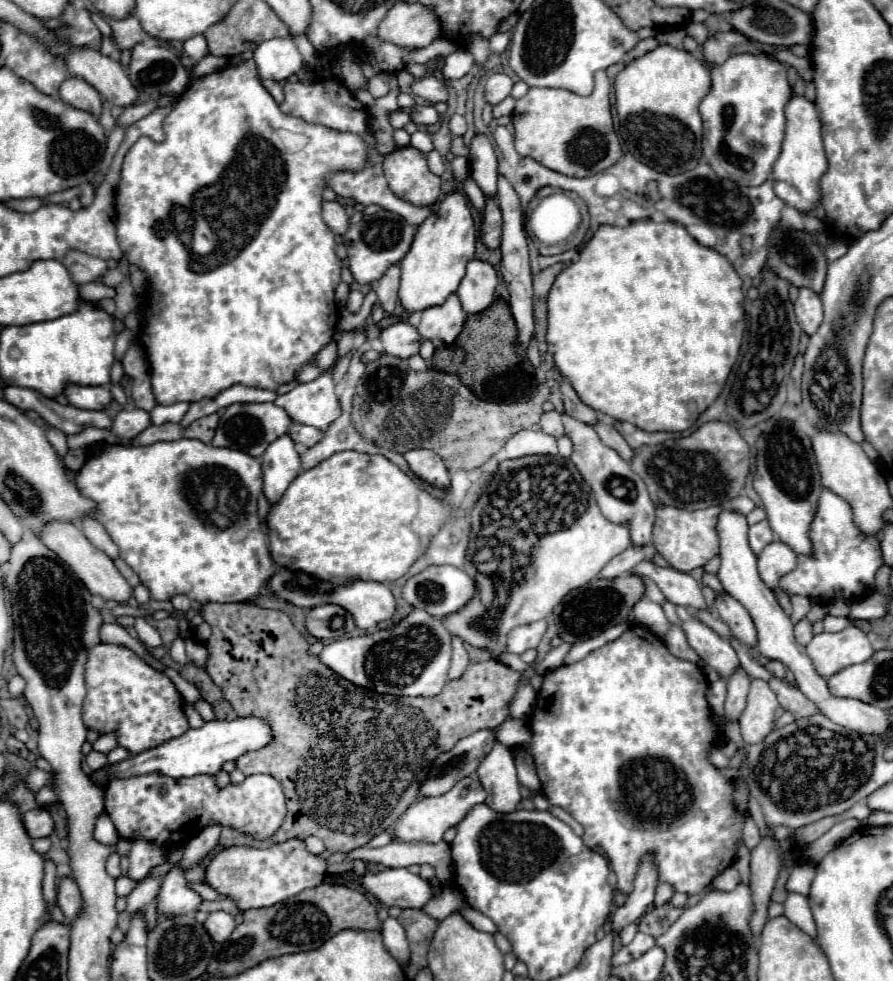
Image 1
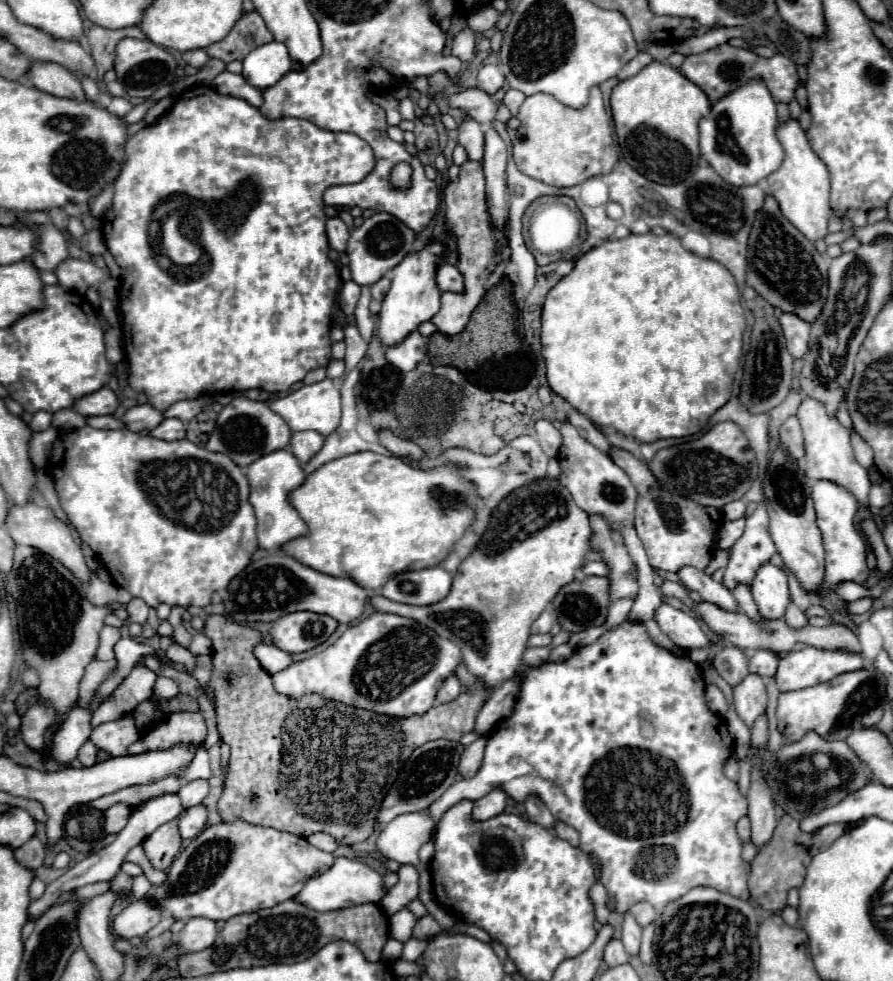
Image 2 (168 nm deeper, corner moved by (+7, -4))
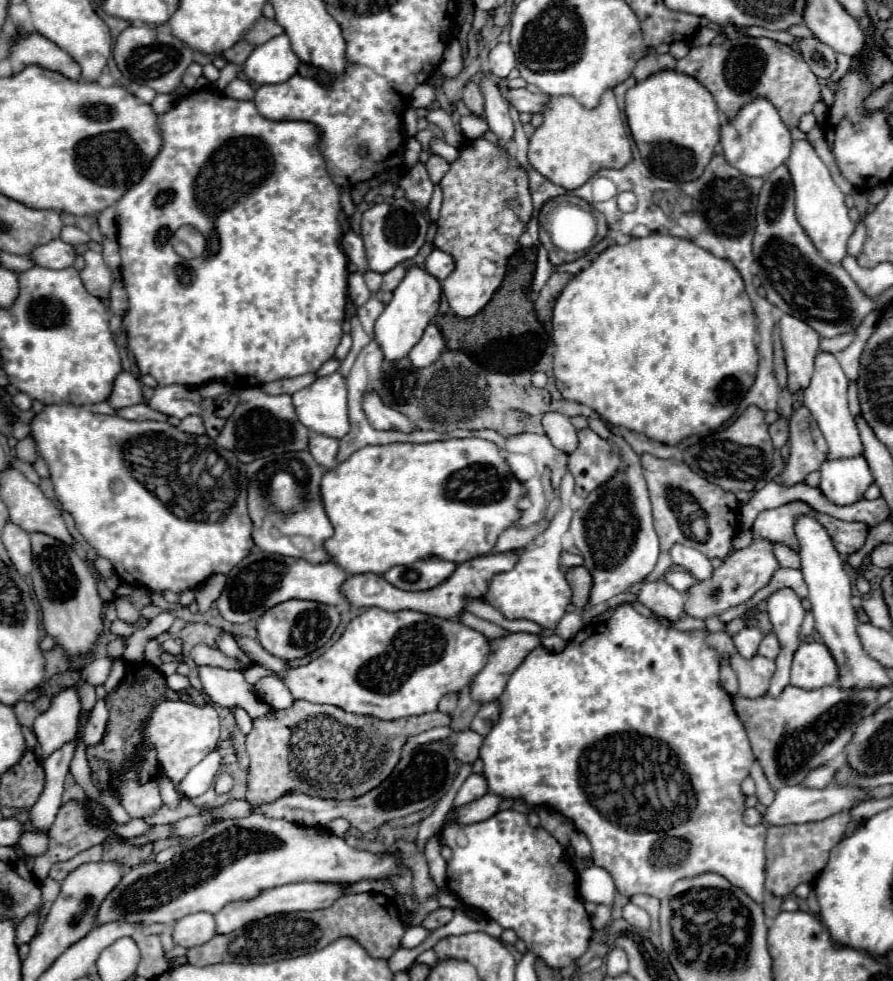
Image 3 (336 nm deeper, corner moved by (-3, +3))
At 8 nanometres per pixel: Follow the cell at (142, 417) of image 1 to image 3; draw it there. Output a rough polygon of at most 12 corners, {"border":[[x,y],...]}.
{"border":[[155,387],[149,405],[185,419],[201,411],[197,387]]}

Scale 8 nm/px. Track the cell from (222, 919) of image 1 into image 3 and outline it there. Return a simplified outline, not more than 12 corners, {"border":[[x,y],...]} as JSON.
{"border":[[211,913],[175,921],[173,941],[185,949],[215,935]]}

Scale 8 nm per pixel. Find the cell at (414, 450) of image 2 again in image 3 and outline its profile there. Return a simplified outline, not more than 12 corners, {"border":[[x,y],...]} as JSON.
{"border":[[365,391],[363,413],[379,431],[413,431],[403,413]]}

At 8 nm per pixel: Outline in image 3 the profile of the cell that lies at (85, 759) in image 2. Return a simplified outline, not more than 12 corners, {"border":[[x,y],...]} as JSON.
{"border":[[99,697],[85,723],[85,743],[97,745],[107,725],[107,707]]}

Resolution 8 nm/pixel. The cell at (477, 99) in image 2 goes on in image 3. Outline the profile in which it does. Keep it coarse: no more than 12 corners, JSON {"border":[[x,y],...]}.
{"border":[[527,89],[503,93],[517,111],[543,113],[549,97]]}

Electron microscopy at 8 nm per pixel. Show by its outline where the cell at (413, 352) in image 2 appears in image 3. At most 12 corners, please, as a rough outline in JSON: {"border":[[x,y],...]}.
{"border":[[431,323],[411,349],[415,367],[431,365],[445,349],[439,327]]}

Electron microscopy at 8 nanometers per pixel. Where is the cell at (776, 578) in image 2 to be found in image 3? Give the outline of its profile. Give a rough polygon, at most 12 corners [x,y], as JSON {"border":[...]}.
{"border":[[791,589],[767,599],[765,611],[781,651],[767,691],[789,685],[801,645],[805,607]]}

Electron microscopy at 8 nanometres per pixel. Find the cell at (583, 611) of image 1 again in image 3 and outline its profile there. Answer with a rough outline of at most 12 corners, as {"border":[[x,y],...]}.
{"border":[[571,567],[567,581],[573,589],[573,605],[585,607],[591,575],[585,567]]}

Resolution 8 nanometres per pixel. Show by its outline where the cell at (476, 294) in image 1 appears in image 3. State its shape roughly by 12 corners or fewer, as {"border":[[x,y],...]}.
{"border":[[433,249],[425,271],[443,281],[453,271],[451,255]]}

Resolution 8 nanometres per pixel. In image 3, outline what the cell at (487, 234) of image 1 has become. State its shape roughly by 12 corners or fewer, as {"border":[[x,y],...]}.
{"border":[[499,143],[459,149],[435,247],[457,317],[499,289],[531,219],[527,171]]}

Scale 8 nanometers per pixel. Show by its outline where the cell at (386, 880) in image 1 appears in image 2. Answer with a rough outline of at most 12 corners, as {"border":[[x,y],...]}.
{"border":[[337,858],[297,900],[327,912],[379,904],[387,888],[359,860]]}

